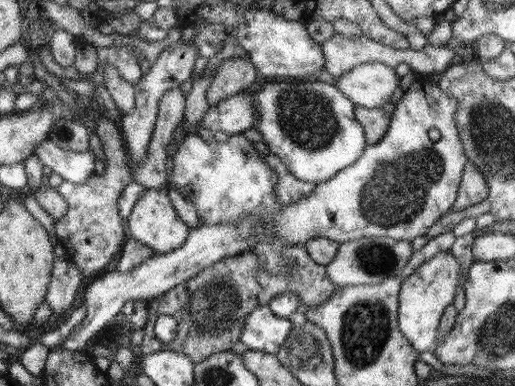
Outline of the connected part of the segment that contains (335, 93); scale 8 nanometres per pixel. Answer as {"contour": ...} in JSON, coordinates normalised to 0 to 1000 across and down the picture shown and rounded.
{"contour":[[[513,205],[491,228],[489,254],[505,290],[505,308],[493,332],[505,342],[524,394],[584,469],[621,474],[647,464],[660,443],[691,425],[713,378],[707,332],[687,301],[691,272],[652,220],[633,212],[617,215],[617,210],[614,215],[579,215],[579,210],[561,215]]]}

